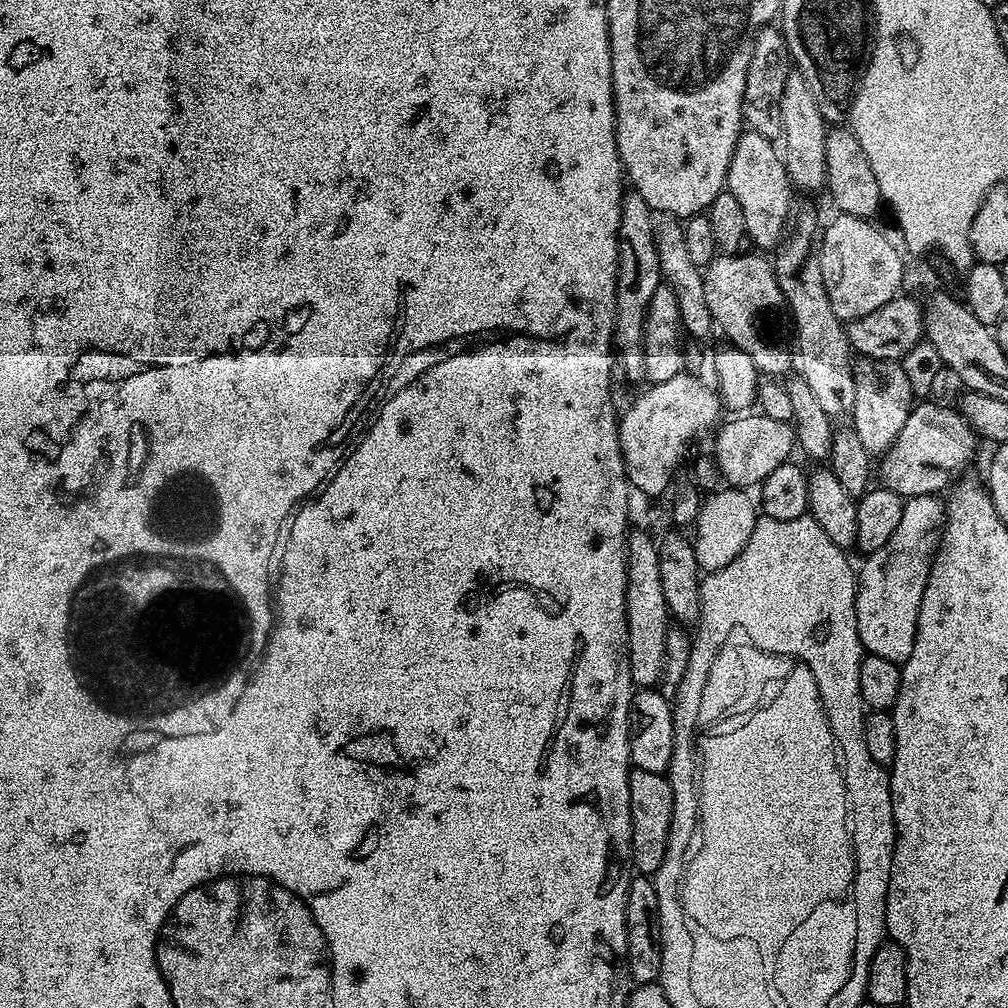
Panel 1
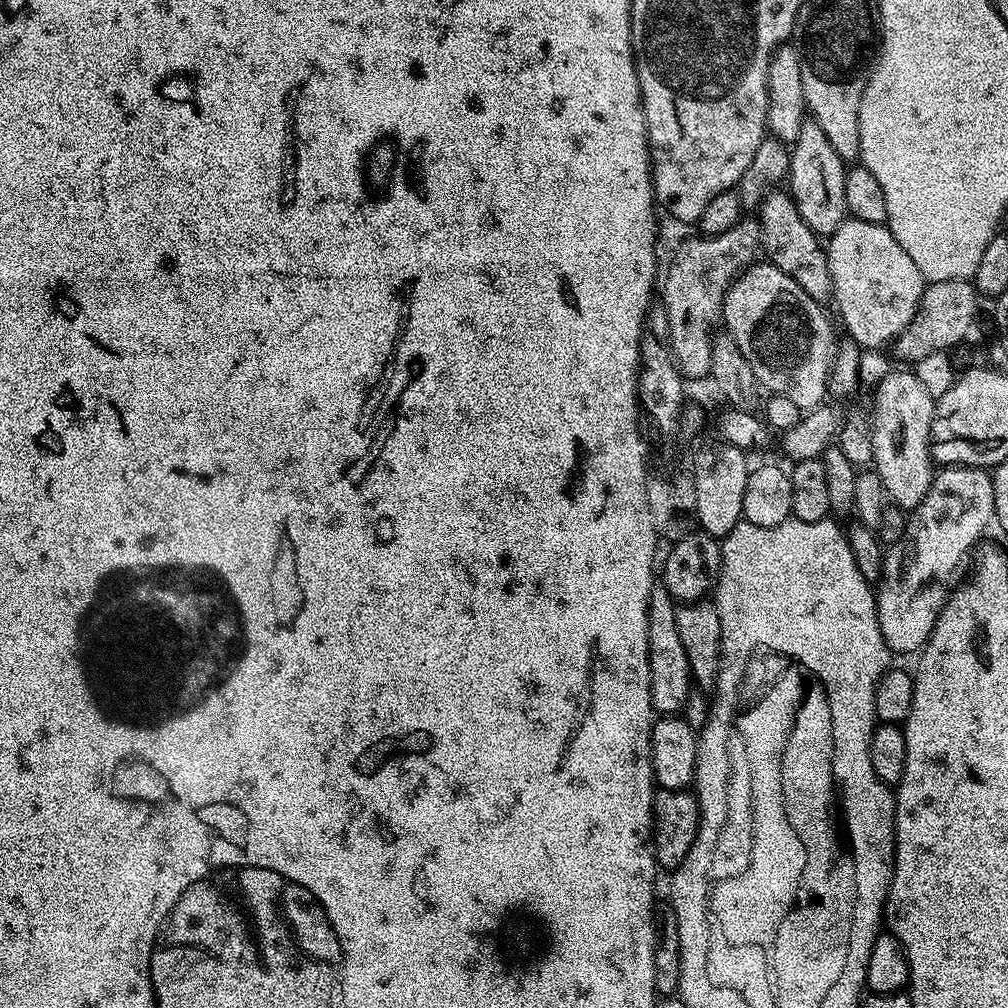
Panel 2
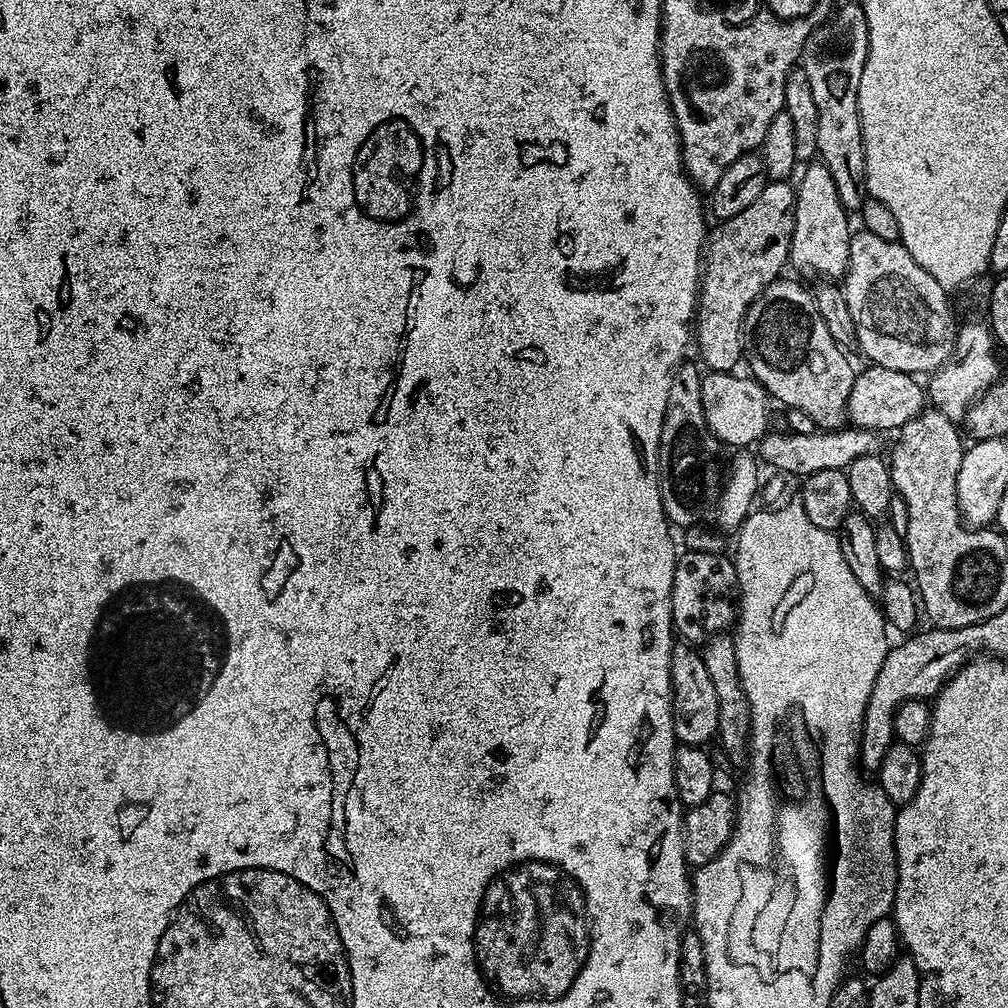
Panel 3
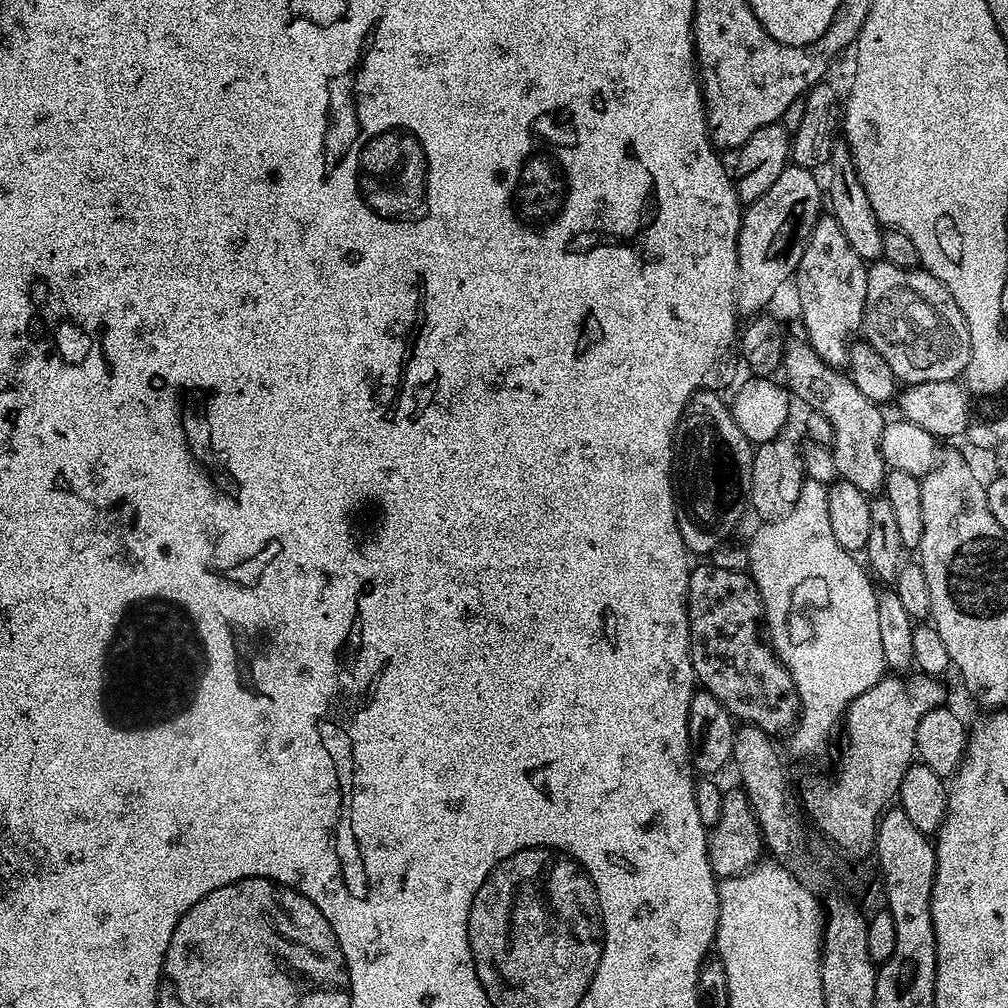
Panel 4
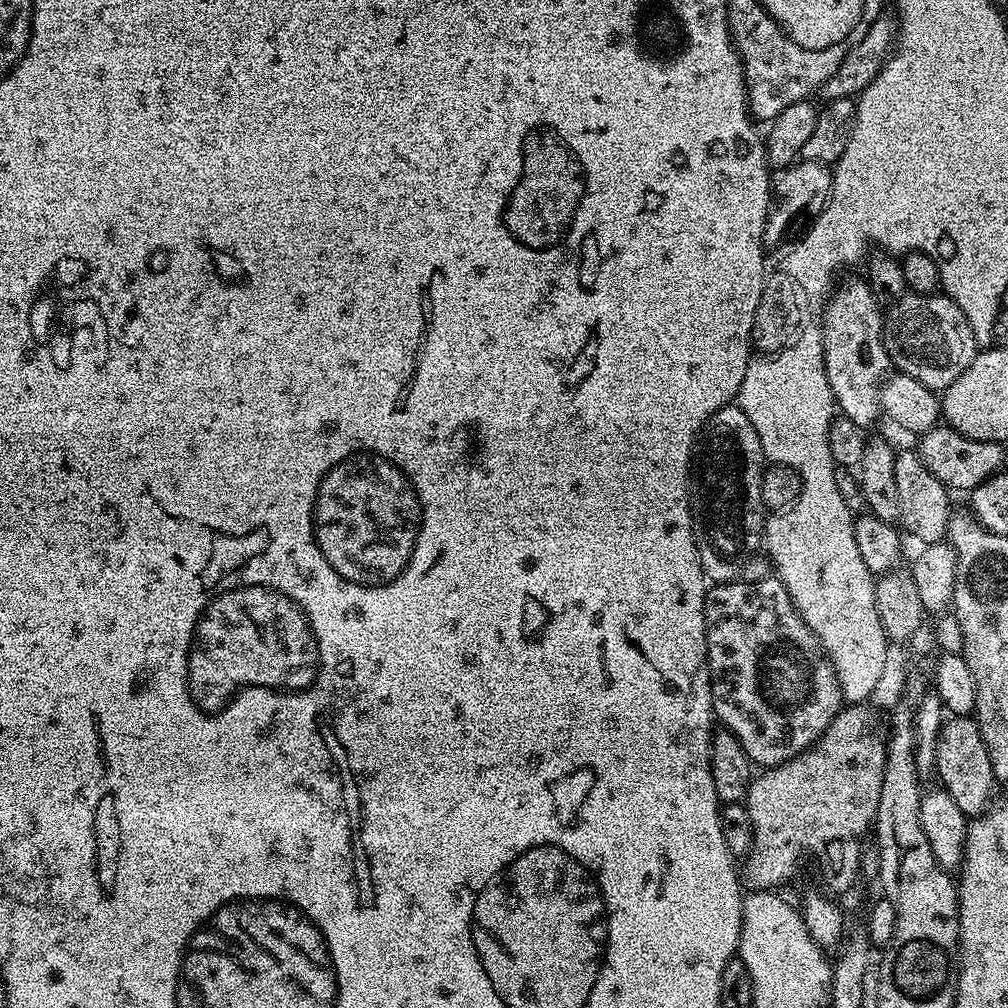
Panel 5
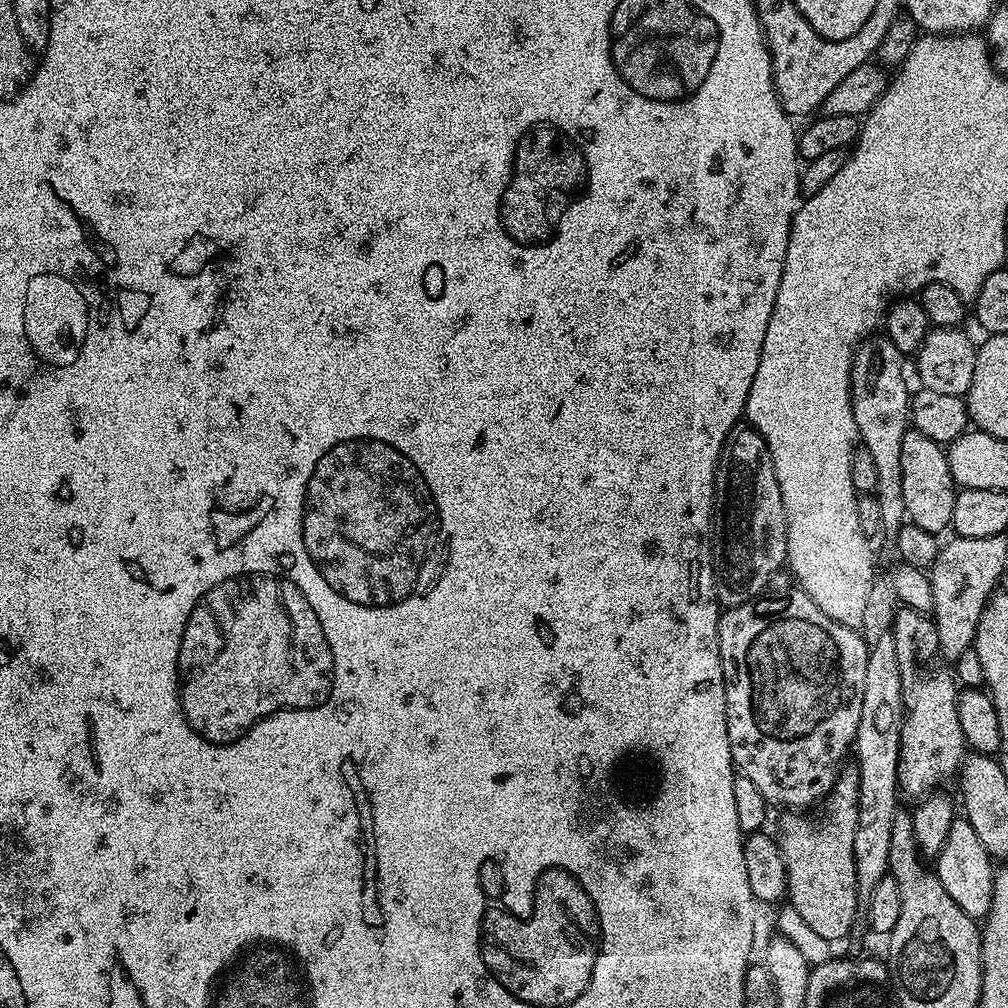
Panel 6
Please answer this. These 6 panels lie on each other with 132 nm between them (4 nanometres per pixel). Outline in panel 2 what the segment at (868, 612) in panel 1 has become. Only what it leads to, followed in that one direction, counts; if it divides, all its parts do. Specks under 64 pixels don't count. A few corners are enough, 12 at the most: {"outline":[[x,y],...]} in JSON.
{"outline":[[948,466],[911,509],[912,553],[874,588],[889,653],[916,654],[995,514],[985,469]]}

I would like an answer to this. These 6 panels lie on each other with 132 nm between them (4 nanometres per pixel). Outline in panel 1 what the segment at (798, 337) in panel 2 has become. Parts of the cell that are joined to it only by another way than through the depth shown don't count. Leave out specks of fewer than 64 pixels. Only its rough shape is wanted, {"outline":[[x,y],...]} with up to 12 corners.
{"outline":[[720,254],[703,269],[706,306],[760,374],[794,356],[772,340],[785,307],[771,263]]}

